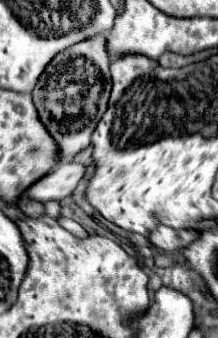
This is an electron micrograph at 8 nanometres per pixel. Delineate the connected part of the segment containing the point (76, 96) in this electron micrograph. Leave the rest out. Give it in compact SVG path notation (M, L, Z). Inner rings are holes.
M96 35L84 43L78 43L58 53L46 67L46 73L42 73L42 77L38 79L38 85L32 93L34 105L42 123L58 141L62 157L74 157L90 145L94 127L98 125L98 119L102 119L102 115L106 113L110 99L110 63L112 59L106 51L106 37ZM50 75L54 77L54 97L46 99L46 85Z

